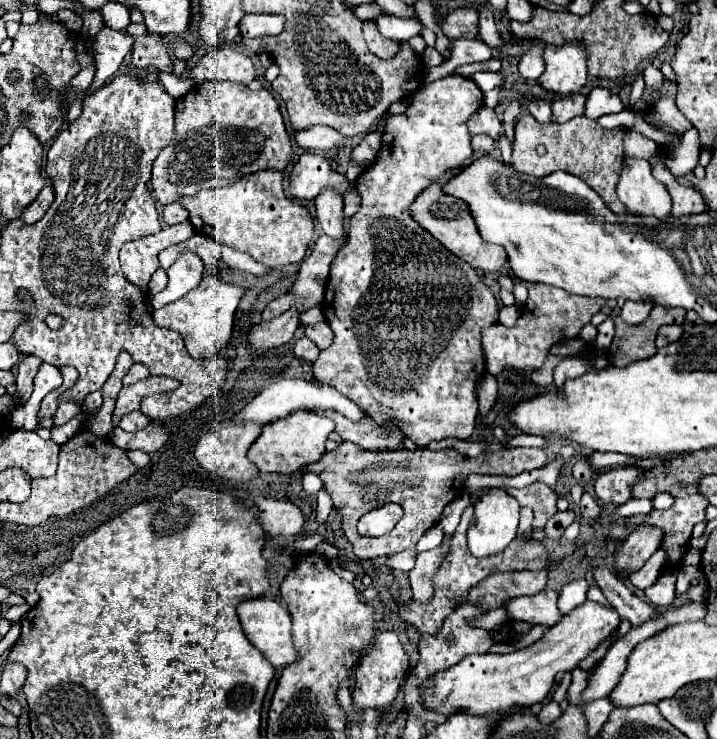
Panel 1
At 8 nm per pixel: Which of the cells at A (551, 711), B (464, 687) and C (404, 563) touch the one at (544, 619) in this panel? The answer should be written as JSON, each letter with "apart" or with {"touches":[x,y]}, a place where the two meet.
{"A":"apart","B":{"touches":[558,622]},"C":"apart"}

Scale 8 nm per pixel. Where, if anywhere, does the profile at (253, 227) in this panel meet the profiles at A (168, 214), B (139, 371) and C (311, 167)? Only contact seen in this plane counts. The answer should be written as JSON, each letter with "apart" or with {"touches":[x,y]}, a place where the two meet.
{"A":{"touches":[185,208]},"B":"apart","C":{"touches":[295,199]}}

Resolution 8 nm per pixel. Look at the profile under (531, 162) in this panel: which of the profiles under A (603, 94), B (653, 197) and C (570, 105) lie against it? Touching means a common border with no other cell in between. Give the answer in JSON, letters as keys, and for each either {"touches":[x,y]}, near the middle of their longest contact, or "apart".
{"A":{"touches":[589,118]},"B":{"touches":[616,184]},"C":{"touches":[568,120]}}

